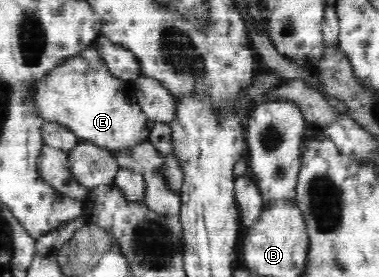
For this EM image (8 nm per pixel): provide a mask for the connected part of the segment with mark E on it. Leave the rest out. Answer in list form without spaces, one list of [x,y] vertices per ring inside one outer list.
[[[98,39],[88,47],[61,59],[57,66],[26,83],[23,102],[46,123],[57,123],[73,131],[81,141],[112,151],[148,137],[147,115],[137,100],[131,80],[123,80],[110,72],[102,58]]]

